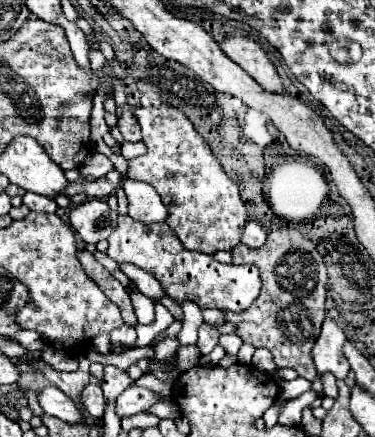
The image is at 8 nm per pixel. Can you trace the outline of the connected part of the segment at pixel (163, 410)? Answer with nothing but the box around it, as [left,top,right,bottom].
[149,401,181,419]

